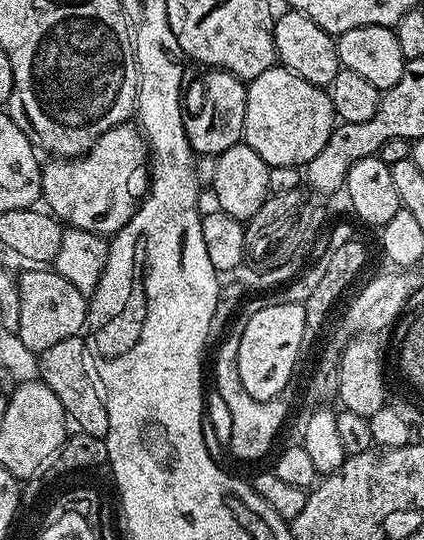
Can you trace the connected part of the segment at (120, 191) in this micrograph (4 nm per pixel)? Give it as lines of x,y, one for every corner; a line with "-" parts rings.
134,124
108,128
92,149
77,158
55,157
42,166
41,201
47,202
49,213
67,227
93,234
117,234
138,210
147,189
148,147
141,129

